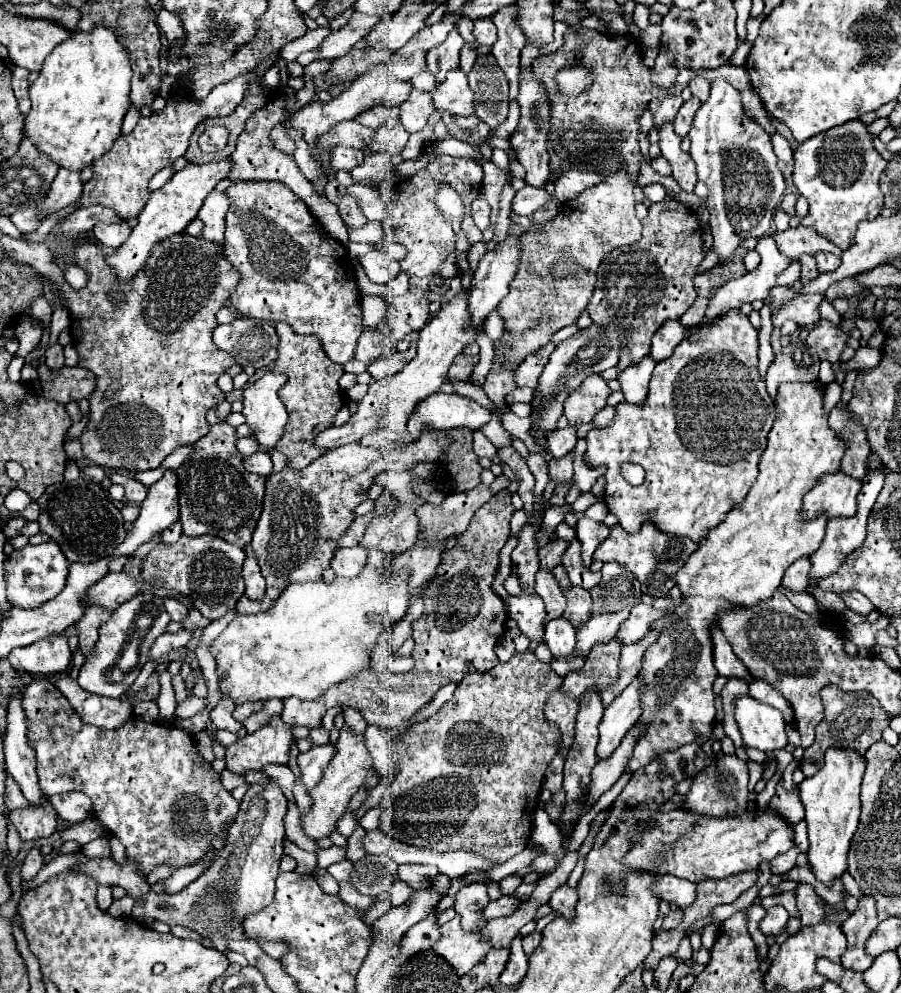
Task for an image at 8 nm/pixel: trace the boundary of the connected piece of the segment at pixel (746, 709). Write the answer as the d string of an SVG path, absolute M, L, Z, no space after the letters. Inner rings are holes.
M754 697L736 699L736 723L744 745L748 747L772 753L788 745L782 713L770 705L756 701Z

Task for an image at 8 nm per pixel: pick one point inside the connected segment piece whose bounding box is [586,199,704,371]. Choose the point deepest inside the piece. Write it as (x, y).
(639, 287)

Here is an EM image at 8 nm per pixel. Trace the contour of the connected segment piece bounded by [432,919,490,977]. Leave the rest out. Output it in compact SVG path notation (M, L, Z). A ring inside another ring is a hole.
M454 919L440 925L440 941L432 947L458 977L466 975L474 965L482 963L482 955L490 951L490 943L480 933L466 933L462 927L454 927Z

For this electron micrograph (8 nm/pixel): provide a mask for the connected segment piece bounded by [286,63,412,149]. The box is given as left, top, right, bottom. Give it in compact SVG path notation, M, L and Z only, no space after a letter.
M378 63L378 67L370 67L370 71L366 71L362 77L358 77L356 81L352 81L352 85L348 89L344 89L338 97L334 97L330 103L320 103L320 101L308 103L302 111L298 111L296 115L292 115L292 119L290 119L290 123L286 127L298 127L302 131L304 139L308 141L310 149L314 149L318 135L330 131L336 123L346 121L346 119L354 119L362 111L366 111L370 107L376 107L376 105L388 105L388 107L402 105L408 99L410 89L412 89L410 81L396 79L388 71L388 67L384 63Z

